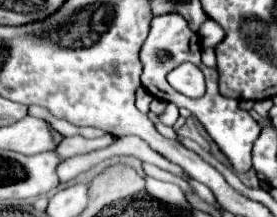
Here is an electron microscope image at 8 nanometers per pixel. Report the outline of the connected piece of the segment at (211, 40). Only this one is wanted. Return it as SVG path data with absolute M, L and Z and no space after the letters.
M207 20L205 26L201 26L199 36L201 36L203 46L217 46L223 40L223 28L217 22Z

